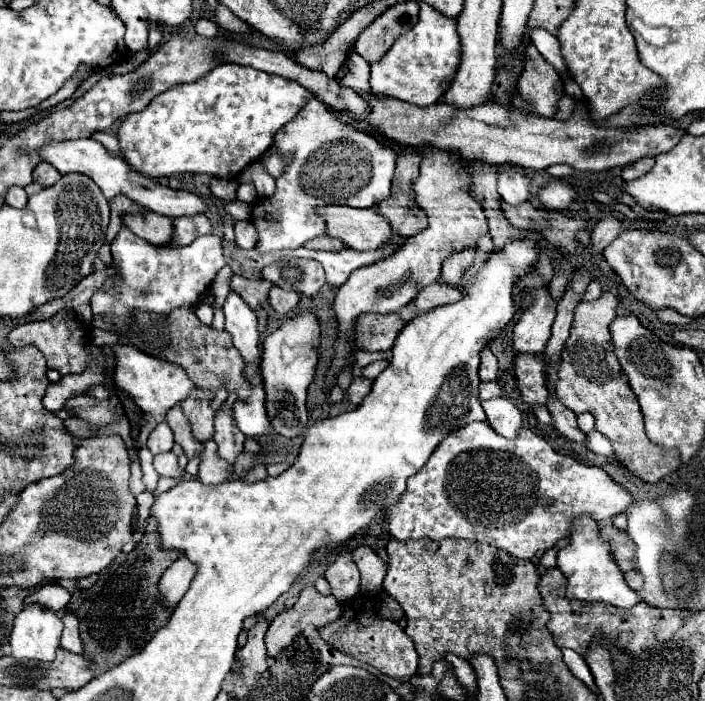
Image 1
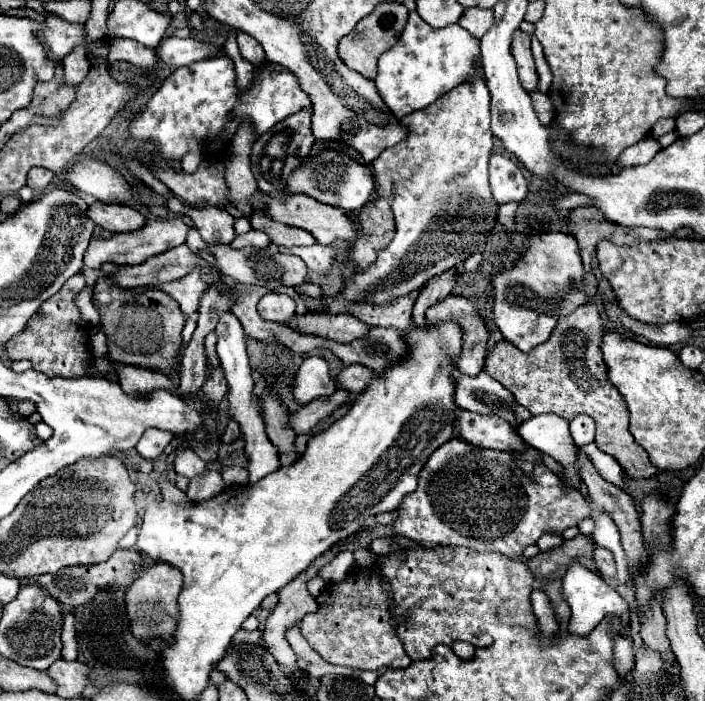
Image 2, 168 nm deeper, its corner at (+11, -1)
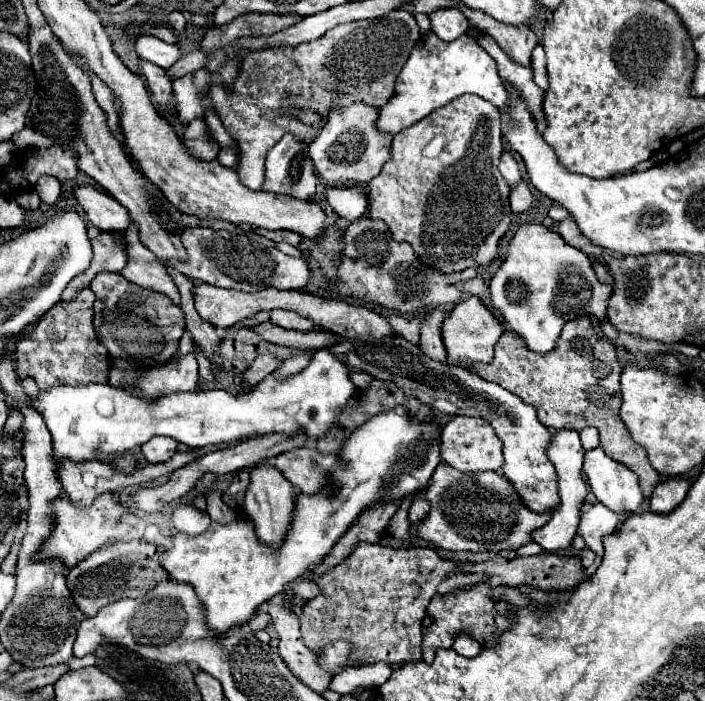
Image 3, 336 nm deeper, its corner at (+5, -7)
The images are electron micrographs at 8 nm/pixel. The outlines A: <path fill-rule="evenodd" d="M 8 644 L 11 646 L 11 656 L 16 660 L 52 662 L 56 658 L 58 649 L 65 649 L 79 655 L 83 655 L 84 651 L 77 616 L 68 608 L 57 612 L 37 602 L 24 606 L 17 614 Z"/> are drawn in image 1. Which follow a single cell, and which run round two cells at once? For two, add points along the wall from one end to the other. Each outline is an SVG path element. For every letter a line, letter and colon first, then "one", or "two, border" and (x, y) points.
A: two, border (58, 612), (57, 614), (63, 625), (59, 638), (60, 648)

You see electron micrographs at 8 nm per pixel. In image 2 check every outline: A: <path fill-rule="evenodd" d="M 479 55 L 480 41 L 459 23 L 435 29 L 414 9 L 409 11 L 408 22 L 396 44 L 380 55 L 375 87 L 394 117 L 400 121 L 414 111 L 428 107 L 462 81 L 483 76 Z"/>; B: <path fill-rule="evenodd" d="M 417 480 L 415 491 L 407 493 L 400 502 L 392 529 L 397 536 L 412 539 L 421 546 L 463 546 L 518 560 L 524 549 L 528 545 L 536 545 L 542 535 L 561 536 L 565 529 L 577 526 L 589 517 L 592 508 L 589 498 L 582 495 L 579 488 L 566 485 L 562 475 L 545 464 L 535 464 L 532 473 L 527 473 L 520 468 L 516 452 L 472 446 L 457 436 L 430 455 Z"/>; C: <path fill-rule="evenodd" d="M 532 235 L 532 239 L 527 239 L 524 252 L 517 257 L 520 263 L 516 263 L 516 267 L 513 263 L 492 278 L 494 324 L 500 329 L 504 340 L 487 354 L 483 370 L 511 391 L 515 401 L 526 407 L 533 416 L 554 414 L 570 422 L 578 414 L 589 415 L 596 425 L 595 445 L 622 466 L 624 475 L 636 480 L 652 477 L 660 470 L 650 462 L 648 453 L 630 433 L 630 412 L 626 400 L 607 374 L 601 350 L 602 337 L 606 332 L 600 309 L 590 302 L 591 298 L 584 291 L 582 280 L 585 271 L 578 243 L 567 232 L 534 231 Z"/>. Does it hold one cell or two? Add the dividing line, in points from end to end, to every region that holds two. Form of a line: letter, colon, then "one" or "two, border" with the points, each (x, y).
A: one
B: one
C: two, border (589, 302), (580, 304), (562, 316), (549, 337), (527, 352), (504, 340)

